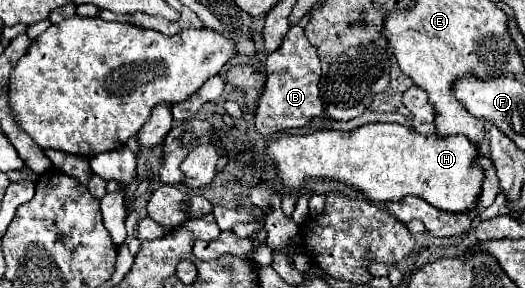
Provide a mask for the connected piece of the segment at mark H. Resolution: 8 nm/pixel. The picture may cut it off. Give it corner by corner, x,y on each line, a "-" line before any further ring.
364,124
358,126
350,132
342,130
318,130
312,134
302,134
302,136
282,136
278,140
268,142
266,154
274,160
278,176
288,184
292,192
302,190
306,178
326,178
334,182
344,182
348,186
354,186
360,190
368,200
372,202
388,202
396,200
400,202
402,198
414,194
432,204
438,210
444,212
470,212
478,204
480,196
480,184
484,180
484,170
480,170
474,162
480,156
478,144
470,142
466,136
438,136
430,134
424,136
416,132
414,128
402,126
402,124

